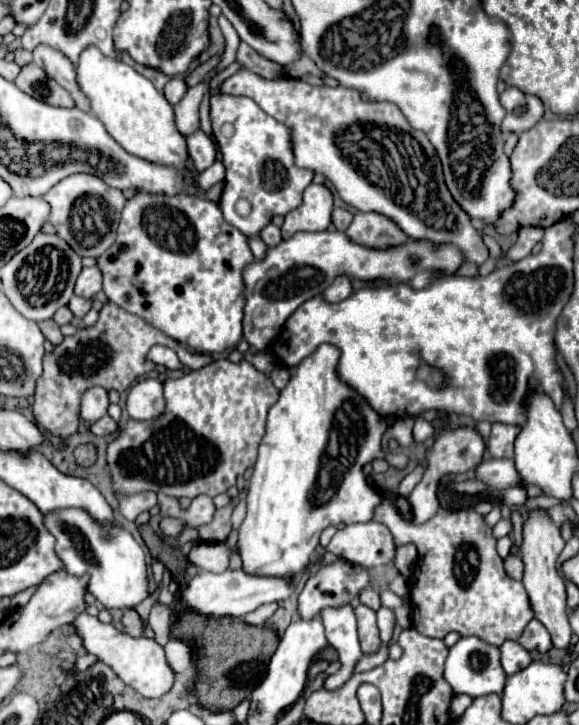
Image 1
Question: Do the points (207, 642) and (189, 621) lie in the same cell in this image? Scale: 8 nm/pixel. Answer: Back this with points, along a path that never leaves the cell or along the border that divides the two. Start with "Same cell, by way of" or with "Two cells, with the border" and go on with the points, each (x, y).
Same cell, by way of (198, 633)

